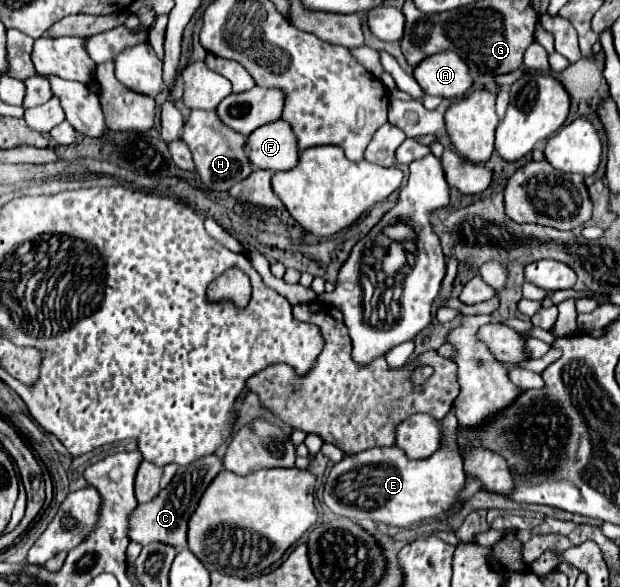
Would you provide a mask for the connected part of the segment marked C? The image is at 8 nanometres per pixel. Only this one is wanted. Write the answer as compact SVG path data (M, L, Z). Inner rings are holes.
M215 455L201 457L193 461L193 465L179 467L173 481L169 483L167 489L163 489L153 501L137 505L131 515L129 515L129 541L135 541L139 545L149 545L149 543L165 543L175 549L185 549L187 547L187 521L193 515L201 495L209 487L209 483L215 479L215 475L223 469L221 459Z

